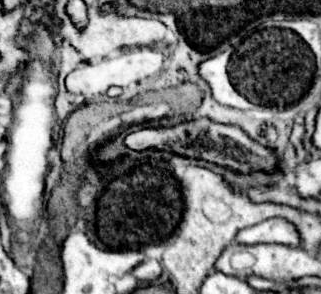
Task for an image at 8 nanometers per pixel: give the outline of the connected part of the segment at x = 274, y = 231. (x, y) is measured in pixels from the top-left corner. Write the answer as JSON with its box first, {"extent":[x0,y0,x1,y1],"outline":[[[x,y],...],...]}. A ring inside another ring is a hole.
{"extent":[235,218,299,246],"outline":[[[269,218],[269,220],[261,222],[261,224],[239,230],[239,234],[235,236],[235,242],[245,244],[245,246],[255,246],[255,244],[299,246],[299,234],[287,220]]]}

